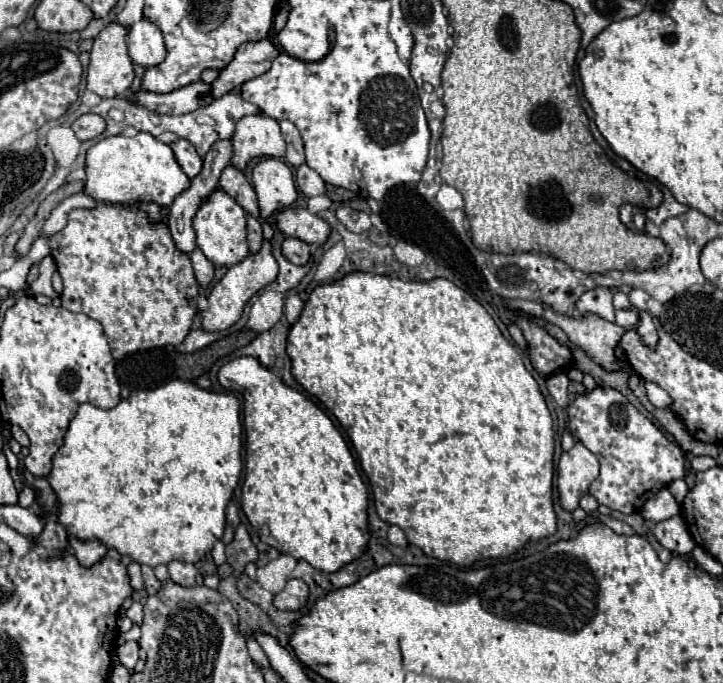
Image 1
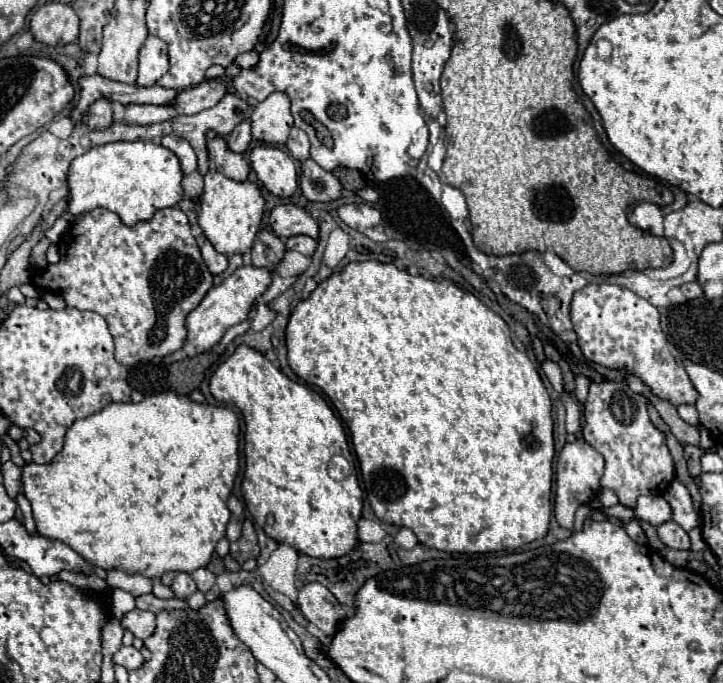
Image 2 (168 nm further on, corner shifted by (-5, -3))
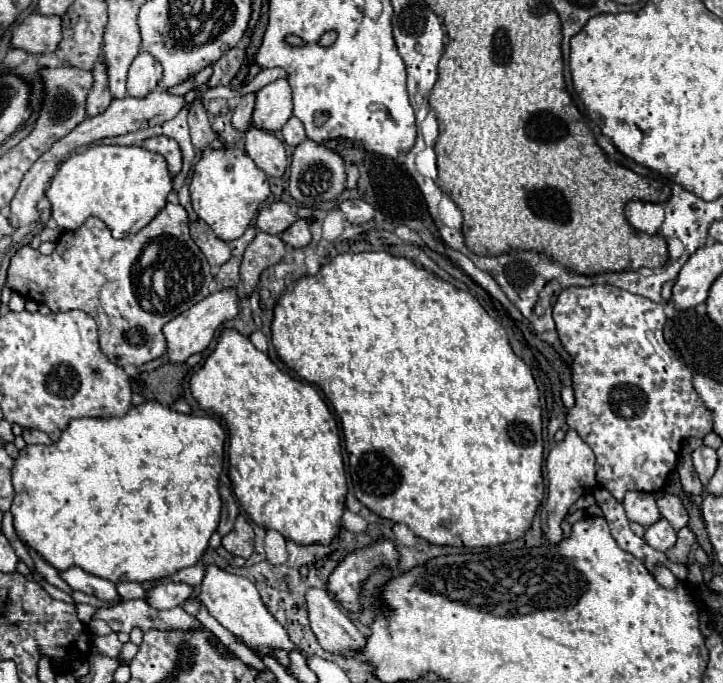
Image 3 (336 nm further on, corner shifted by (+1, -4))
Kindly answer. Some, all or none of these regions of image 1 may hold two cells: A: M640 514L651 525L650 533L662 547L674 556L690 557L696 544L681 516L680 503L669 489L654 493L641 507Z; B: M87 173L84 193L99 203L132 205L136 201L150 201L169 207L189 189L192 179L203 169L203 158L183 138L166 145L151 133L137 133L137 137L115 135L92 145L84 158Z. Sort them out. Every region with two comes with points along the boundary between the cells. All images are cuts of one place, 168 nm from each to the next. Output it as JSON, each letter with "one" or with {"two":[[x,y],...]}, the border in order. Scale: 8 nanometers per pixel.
{"A":{"two":[[680,515],[676,514],[651,525]]},"B":{"two":[[170,145],[176,162],[191,180]]}}

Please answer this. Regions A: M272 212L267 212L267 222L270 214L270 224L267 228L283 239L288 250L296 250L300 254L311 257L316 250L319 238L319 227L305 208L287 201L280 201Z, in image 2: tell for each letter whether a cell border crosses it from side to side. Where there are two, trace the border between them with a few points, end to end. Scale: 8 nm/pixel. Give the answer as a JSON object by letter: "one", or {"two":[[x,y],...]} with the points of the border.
{"A":{"two":[[283,239],[299,233],[313,236],[316,239]]}}

